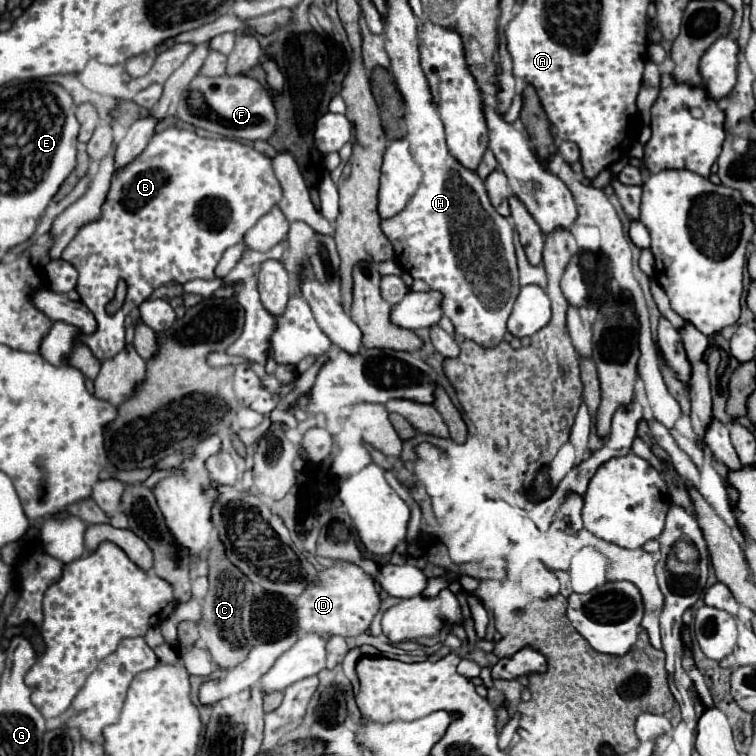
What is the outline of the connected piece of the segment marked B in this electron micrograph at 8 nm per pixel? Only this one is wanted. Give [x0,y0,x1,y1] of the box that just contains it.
[62,128,282,362]

